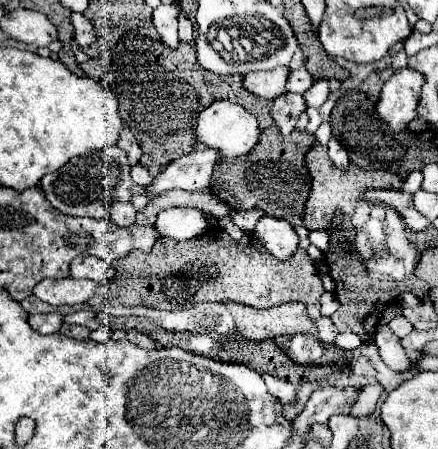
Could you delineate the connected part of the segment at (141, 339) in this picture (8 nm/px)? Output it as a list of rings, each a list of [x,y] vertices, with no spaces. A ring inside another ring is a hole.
[[[128,330],[128,332],[126,332],[126,338],[128,338],[132,344],[136,344],[136,346],[156,348],[156,342],[154,342],[150,336],[146,336],[146,334],[140,334],[140,332],[134,334],[134,330]]]

